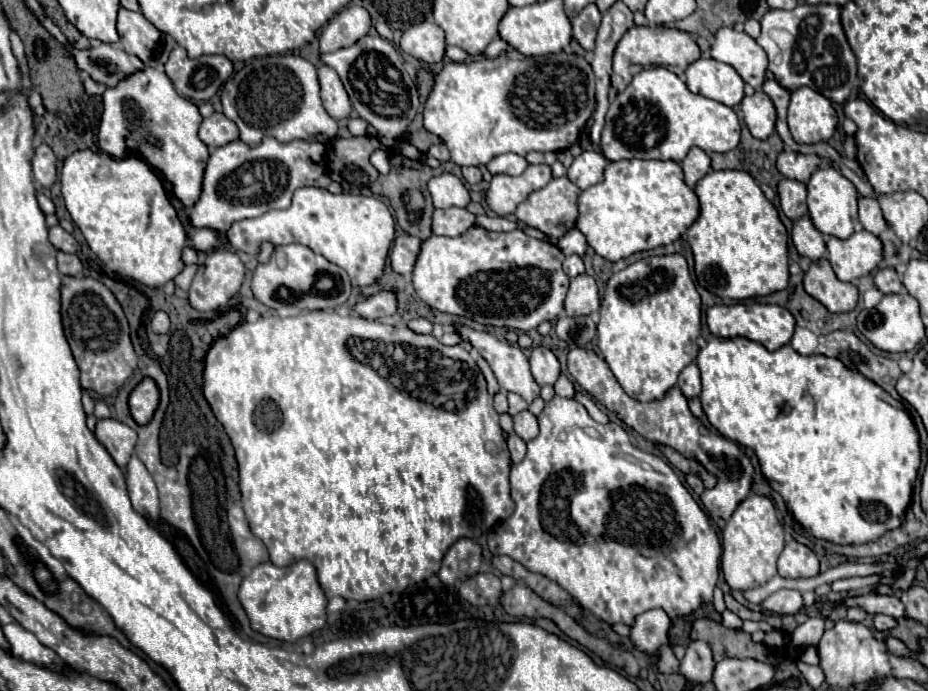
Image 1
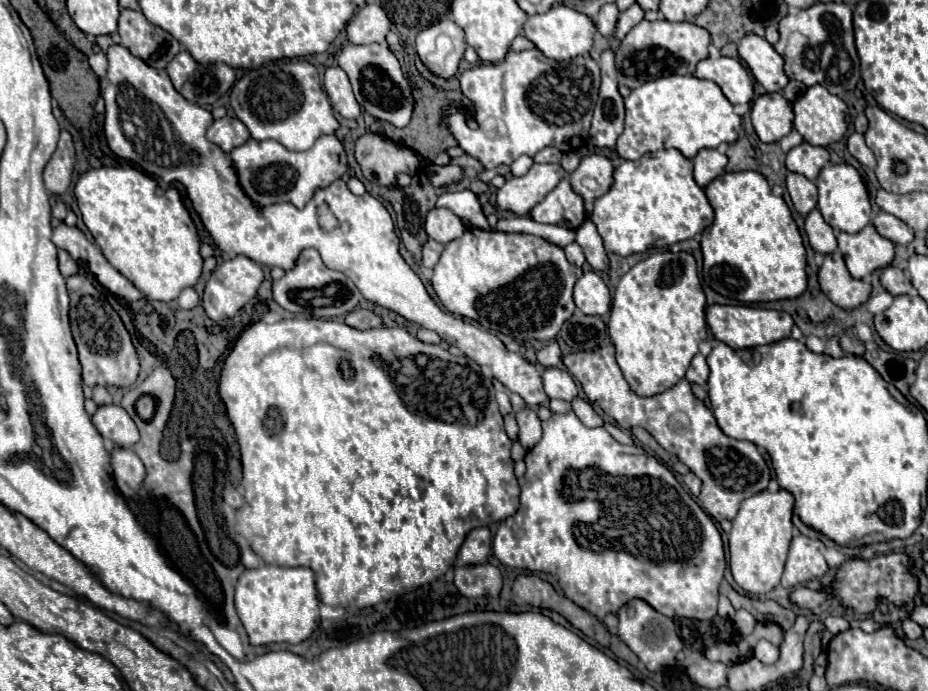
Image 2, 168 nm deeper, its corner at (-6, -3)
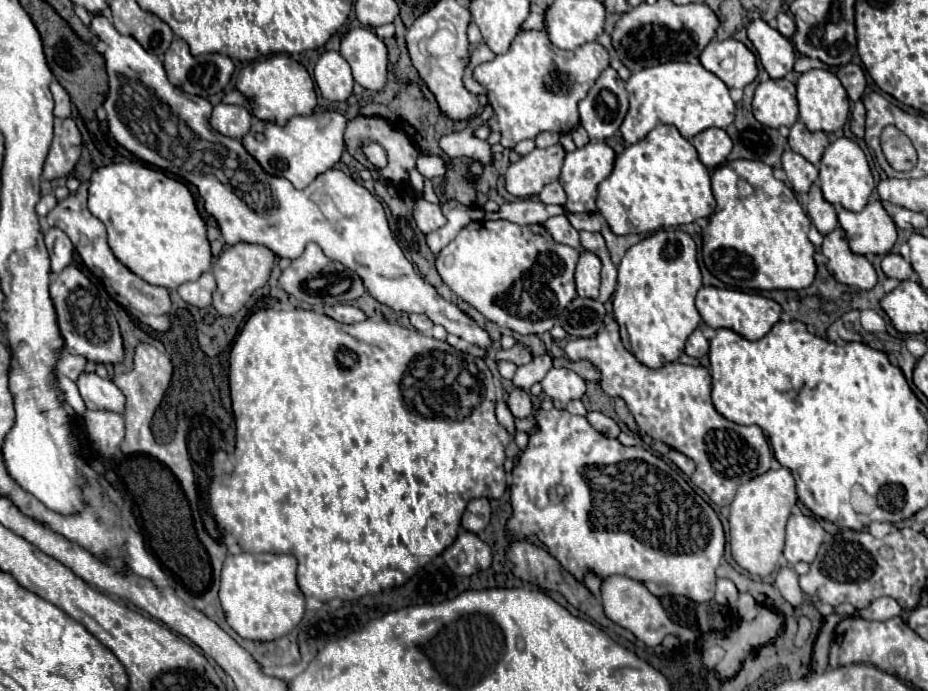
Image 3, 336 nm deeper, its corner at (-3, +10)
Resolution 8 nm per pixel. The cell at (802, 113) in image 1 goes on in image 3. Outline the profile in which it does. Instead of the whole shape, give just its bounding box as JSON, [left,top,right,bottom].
[797,70,849,132]

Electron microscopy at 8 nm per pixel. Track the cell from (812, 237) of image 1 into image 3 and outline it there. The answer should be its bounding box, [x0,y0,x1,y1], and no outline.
[807,184,837,236]

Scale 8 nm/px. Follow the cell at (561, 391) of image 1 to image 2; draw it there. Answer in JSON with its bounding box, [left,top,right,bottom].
[572,397,602,427]

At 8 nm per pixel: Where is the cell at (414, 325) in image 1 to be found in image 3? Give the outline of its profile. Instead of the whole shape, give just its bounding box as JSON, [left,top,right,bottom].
[409,314,433,334]

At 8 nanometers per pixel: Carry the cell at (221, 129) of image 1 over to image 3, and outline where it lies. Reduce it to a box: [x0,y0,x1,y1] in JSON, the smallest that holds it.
[211,104,251,140]

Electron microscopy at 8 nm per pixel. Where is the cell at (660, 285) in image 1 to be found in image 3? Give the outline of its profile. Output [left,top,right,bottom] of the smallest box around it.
[613,230,701,368]

